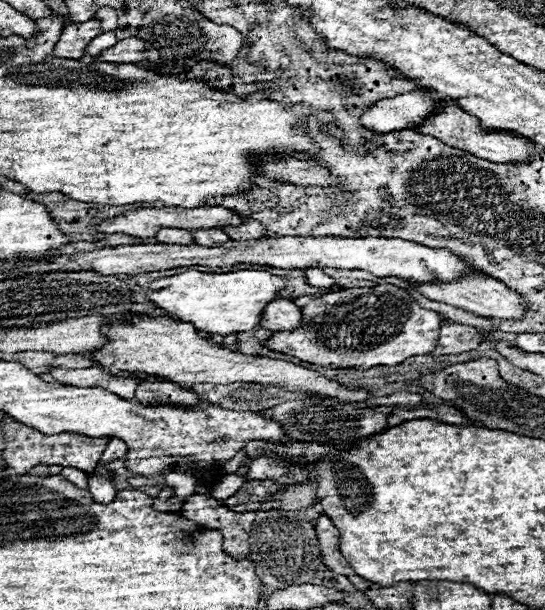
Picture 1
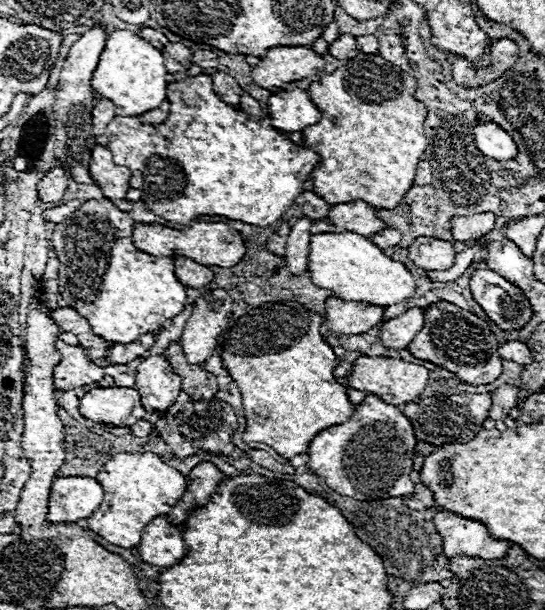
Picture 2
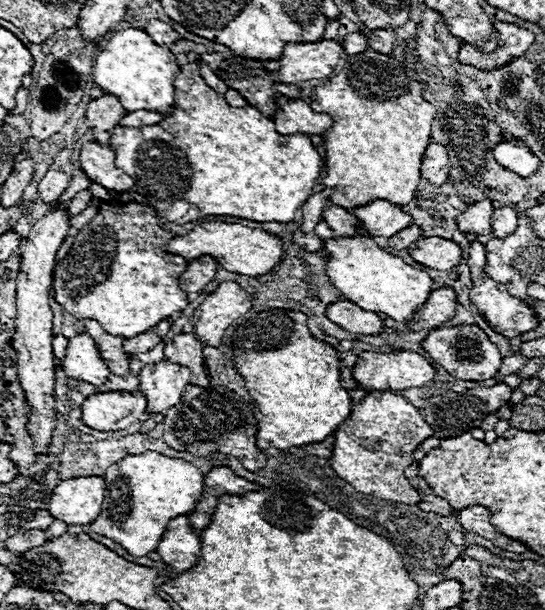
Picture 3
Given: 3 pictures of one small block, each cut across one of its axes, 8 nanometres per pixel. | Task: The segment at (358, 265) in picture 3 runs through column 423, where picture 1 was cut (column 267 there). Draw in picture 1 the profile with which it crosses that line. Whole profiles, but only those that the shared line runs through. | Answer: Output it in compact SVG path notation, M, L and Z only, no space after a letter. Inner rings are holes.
M188 270L176 276L154 280L148 286L150 300L166 310L168 316L176 316L182 322L194 324L196 330L206 334L238 334L260 326L264 308L280 296L288 280L266 270L238 270L224 274L206 274Z

